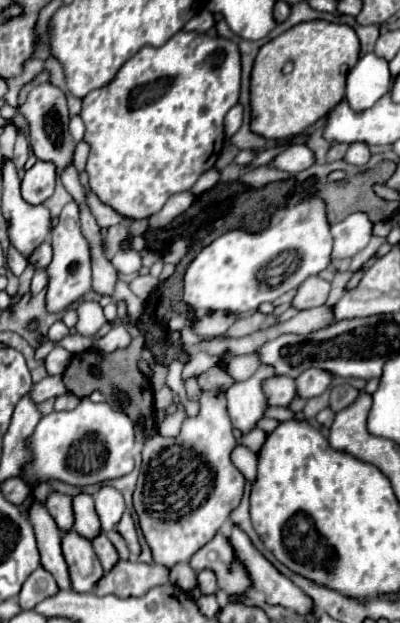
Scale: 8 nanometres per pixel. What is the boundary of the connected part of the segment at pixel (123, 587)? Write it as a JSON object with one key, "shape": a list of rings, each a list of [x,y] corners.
{"shape":[[[121,560],[111,572],[107,572],[99,582],[95,592],[97,594],[115,594],[121,598],[127,596],[141,596],[145,590],[153,586],[161,586],[169,582],[169,568],[161,564],[143,564]]]}

